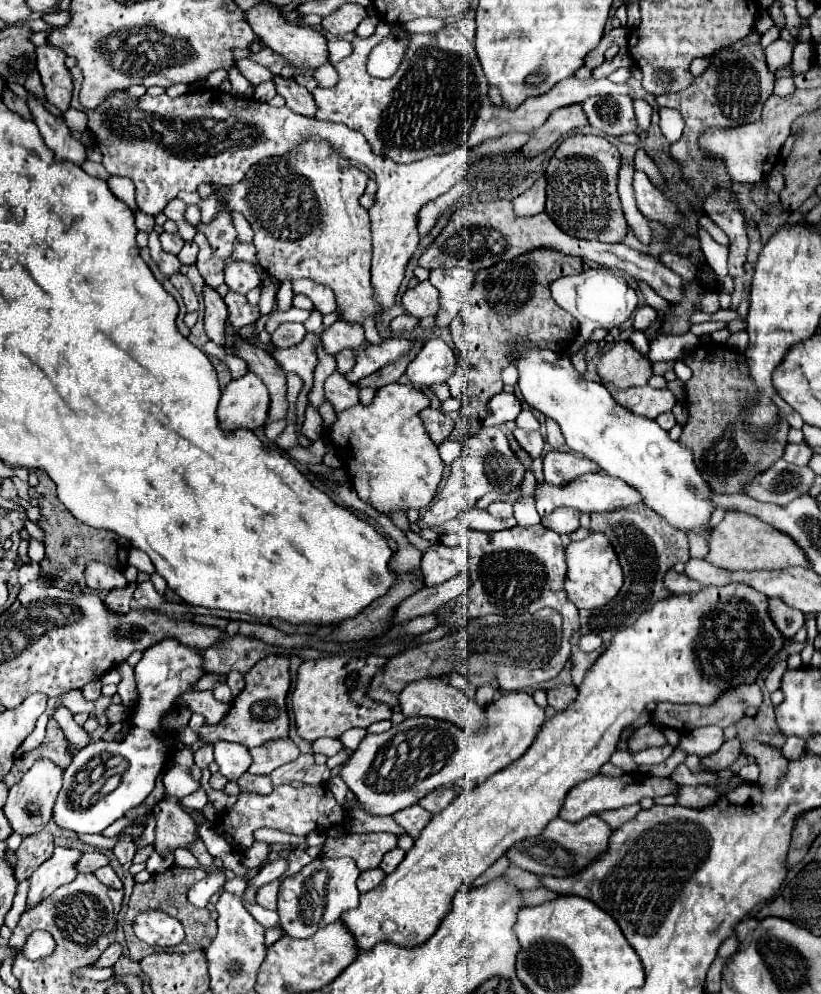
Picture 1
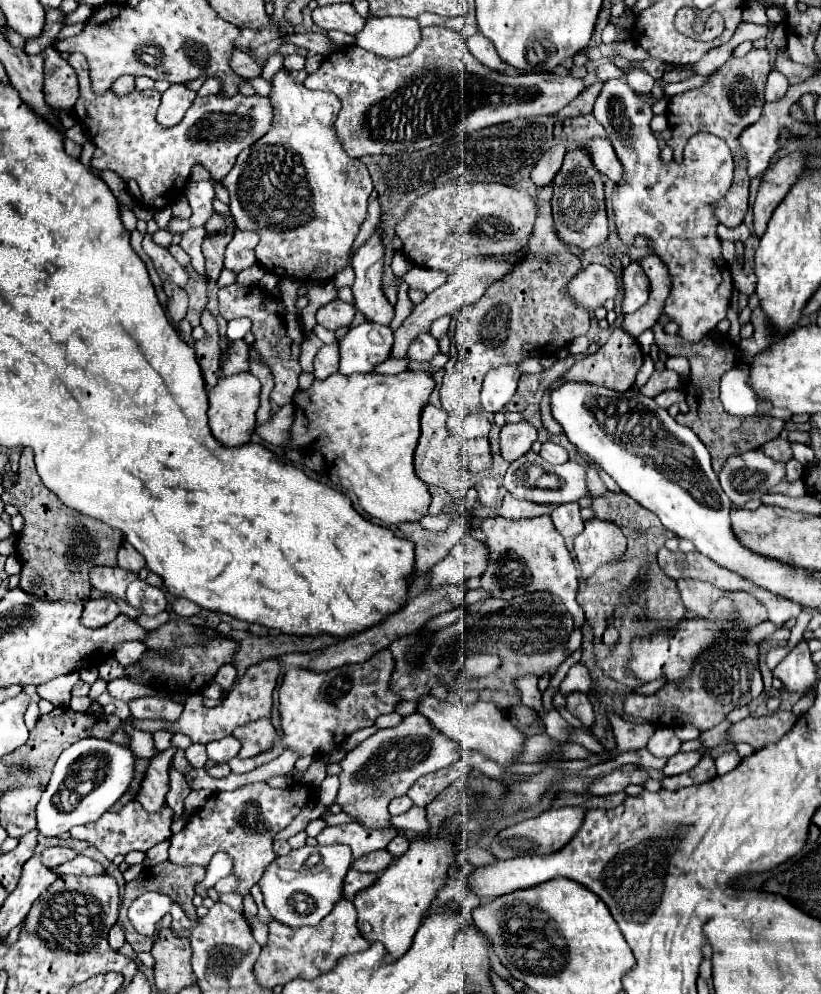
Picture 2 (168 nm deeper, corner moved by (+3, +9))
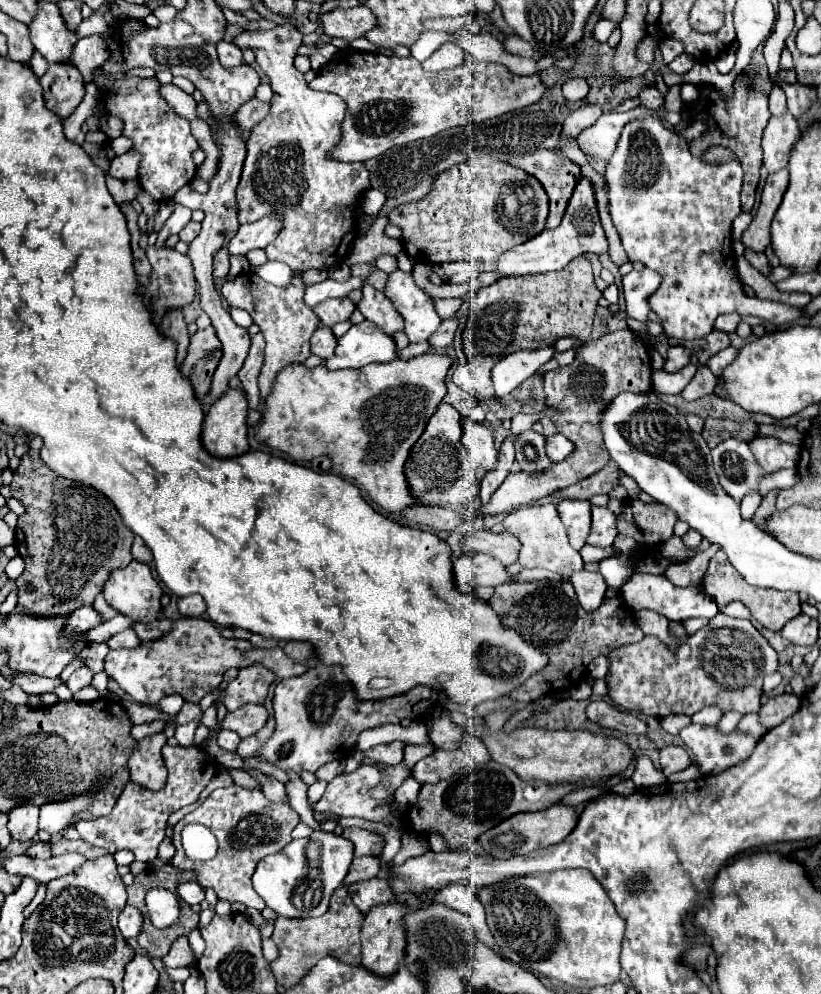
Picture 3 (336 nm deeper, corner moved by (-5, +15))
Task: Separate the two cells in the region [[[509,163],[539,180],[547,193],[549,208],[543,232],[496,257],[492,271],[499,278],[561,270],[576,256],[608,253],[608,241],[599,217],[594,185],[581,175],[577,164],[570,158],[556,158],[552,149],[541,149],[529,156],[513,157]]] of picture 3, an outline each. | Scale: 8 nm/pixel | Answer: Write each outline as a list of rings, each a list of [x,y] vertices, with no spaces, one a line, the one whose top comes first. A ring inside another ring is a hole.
[[[541,149],[529,156],[513,157],[509,163],[539,180],[548,197],[546,229],[555,229],[561,224],[573,189],[583,176],[579,166],[570,158],[556,158],[552,149]]]
[[[582,176],[575,185],[561,224],[555,229],[545,229],[538,236],[518,244],[510,251],[501,252],[494,261],[492,271],[499,276],[526,276],[565,269],[576,256],[587,253],[608,253],[608,241],[599,217],[595,189],[587,177]]]

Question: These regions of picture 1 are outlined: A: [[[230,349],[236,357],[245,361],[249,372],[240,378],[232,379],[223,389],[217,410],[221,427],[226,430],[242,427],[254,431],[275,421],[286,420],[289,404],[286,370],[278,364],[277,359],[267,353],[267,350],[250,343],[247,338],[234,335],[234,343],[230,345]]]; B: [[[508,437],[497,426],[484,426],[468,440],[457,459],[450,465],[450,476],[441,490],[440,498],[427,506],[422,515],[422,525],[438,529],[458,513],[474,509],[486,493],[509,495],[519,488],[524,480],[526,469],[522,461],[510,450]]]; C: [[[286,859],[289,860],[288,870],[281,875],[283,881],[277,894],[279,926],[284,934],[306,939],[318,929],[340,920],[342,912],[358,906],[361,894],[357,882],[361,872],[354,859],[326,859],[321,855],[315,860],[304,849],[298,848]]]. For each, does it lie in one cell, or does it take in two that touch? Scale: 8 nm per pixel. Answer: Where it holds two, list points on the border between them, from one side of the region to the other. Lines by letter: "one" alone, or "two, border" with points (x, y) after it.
A: two, border (249, 372), (251, 371), (256, 374), (263, 381), (268, 391), (269, 404), (264, 425)
B: one
C: two, border (315, 860), (305, 864), (297, 872), (282, 878)

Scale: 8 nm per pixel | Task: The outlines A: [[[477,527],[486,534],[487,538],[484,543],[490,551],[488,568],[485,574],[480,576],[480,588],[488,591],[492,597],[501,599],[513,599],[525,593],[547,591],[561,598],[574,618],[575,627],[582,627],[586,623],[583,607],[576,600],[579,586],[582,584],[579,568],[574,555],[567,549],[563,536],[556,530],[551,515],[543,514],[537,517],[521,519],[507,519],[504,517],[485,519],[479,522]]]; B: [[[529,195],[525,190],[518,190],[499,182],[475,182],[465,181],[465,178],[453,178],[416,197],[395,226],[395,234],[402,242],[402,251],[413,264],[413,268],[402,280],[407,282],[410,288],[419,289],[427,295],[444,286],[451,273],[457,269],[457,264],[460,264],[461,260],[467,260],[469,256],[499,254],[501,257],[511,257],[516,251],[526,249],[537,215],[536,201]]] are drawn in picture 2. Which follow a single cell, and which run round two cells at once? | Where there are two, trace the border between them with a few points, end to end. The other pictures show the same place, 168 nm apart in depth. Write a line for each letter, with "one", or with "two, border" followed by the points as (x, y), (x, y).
A: one
B: two, border (413, 267), (440, 269), (449, 275)

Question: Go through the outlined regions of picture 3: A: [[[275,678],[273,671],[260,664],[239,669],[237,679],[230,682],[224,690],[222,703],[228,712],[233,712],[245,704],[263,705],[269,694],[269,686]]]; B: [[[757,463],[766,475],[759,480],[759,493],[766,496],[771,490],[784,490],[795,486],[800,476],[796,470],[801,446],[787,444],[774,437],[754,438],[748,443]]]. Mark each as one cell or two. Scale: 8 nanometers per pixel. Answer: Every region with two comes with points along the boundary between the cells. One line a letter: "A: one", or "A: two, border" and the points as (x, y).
A: one
B: two, border (795, 468), (782, 466), (778, 470), (766, 474)

